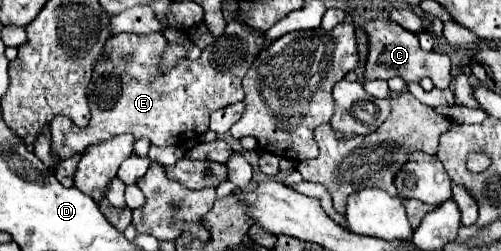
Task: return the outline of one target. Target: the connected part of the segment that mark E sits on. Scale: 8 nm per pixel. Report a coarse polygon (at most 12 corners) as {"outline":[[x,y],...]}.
{"outline":[[226,18],[162,72],[162,32],[94,62],[90,124],[52,120],[60,160],[116,134],[182,146],[244,98],[264,32]]}

